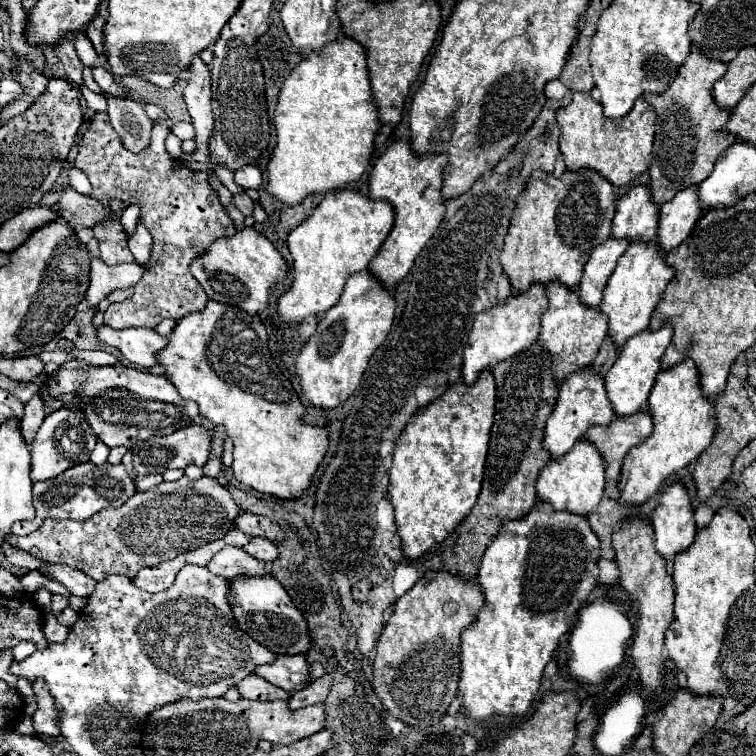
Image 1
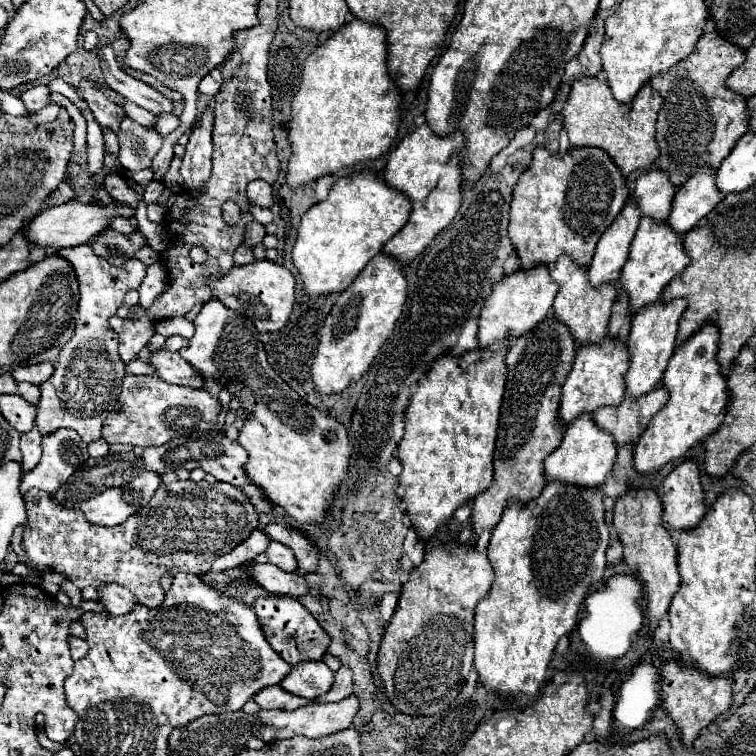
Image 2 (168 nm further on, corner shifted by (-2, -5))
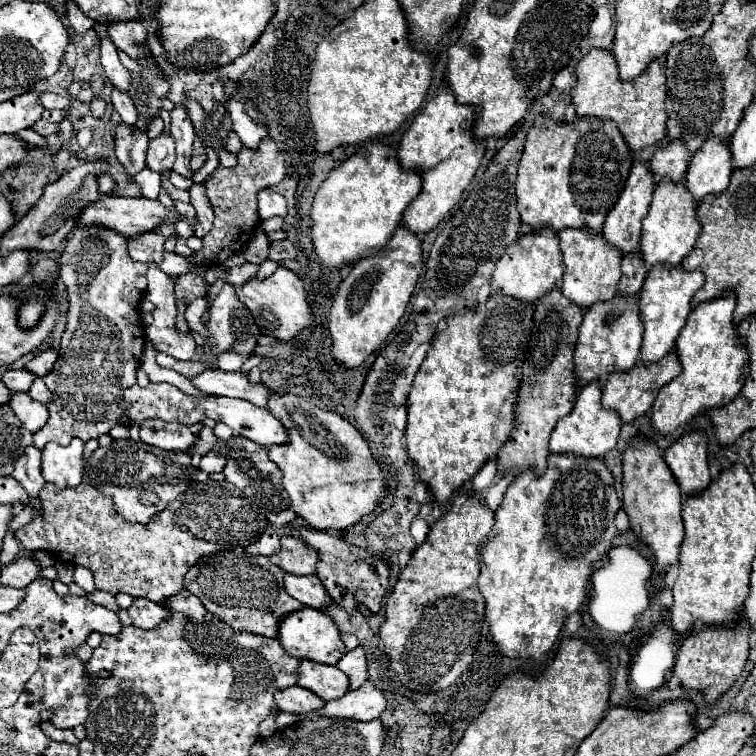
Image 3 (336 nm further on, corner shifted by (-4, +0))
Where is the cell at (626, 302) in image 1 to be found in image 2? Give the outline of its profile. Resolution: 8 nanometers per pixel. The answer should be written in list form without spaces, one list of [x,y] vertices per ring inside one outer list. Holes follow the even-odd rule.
[[[642,216],[640,226],[636,230],[636,236],[632,240],[628,262],[622,268],[622,276],[616,282],[618,292],[628,292],[630,296],[630,308],[632,312],[640,310],[644,304],[654,302],[660,298],[660,292],[666,288],[666,284],[678,276],[686,266],[690,258],[682,244],[682,234],[674,232],[668,222],[658,222],[650,216]]]

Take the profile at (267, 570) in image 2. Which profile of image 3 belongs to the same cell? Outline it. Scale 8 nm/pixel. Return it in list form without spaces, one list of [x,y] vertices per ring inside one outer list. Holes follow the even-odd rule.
[[[284,575],[284,587],[288,591],[288,595],[292,595],[294,599],[298,599],[300,603],[314,607],[314,609],[324,609],[324,605],[328,605],[330,597],[324,589],[324,585],[320,583],[320,579],[316,575]]]

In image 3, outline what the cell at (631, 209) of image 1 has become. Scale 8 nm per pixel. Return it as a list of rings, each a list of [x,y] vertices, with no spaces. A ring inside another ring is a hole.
[[[672,141],[664,149],[658,149],[648,161],[648,169],[654,173],[656,181],[670,179],[674,183],[682,181],[686,175],[690,155],[682,141]]]

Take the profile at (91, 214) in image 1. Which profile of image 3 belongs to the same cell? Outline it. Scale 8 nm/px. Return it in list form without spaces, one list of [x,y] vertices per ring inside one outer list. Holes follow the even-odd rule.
[[[148,231],[144,235],[128,237],[128,255],[134,261],[154,261],[156,265],[162,263],[164,253],[164,235],[160,231]]]

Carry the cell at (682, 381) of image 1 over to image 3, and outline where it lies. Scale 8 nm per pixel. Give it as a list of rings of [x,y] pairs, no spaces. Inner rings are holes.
[[[720,297],[710,303],[702,303],[690,311],[684,329],[676,339],[676,355],[682,365],[682,373],[668,385],[664,385],[652,405],[652,427],[670,435],[680,427],[686,427],[700,413],[724,407],[742,389],[742,373],[748,373],[748,353],[738,343],[736,327],[732,325],[736,299]]]

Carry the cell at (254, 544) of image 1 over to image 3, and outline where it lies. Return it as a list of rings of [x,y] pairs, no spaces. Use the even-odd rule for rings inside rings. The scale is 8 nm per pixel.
[[[282,537],[282,547],[268,559],[292,575],[312,575],[316,571],[316,551],[308,549],[298,537]]]

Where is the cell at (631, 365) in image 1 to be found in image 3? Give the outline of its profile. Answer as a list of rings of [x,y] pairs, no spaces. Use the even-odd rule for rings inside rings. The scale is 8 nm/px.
[[[654,267],[648,273],[638,299],[640,319],[644,323],[644,343],[640,351],[640,361],[644,365],[658,363],[674,349],[674,341],[680,329],[686,325],[686,317],[690,313],[690,299],[696,295],[700,287],[704,287],[704,275],[700,271],[682,271],[682,267]]]

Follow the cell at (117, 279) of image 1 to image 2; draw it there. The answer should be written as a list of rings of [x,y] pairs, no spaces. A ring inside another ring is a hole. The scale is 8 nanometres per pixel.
[[[86,244],[62,248],[58,254],[72,264],[78,278],[78,318],[74,336],[60,350],[54,374],[50,380],[40,384],[42,398],[38,404],[36,424],[42,436],[48,436],[60,428],[70,428],[76,430],[86,444],[90,444],[92,440],[100,438],[100,428],[114,408],[122,392],[122,380],[126,376],[124,362],[118,356],[118,336],[110,328],[108,320],[122,306],[124,294],[142,284],[146,266],[135,257],[122,266],[112,266],[102,256],[96,256]]]

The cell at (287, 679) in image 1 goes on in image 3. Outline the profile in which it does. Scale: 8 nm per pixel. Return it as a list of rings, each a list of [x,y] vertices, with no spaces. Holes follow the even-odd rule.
[[[302,661],[298,671],[298,685],[316,693],[324,701],[338,699],[348,691],[348,677],[336,665]]]

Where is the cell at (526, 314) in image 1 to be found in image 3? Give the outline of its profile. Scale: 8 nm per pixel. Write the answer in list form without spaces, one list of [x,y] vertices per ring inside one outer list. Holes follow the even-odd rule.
[[[542,229],[542,231],[532,231],[516,239],[506,253],[498,259],[496,271],[492,275],[492,285],[490,293],[494,295],[496,291],[502,291],[502,295],[512,297],[516,301],[522,301],[526,305],[536,303],[542,299],[548,291],[560,285],[560,279],[564,277],[564,263],[560,259],[560,247],[556,233]]]

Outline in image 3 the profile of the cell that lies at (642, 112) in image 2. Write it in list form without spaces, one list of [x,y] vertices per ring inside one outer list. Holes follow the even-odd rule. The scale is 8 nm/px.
[[[592,49],[576,65],[576,87],[572,89],[572,103],[578,117],[594,115],[600,119],[614,121],[628,145],[630,151],[642,151],[646,147],[658,145],[666,139],[666,77],[664,77],[666,57],[654,59],[644,75],[624,83],[618,79],[618,67],[610,51]]]

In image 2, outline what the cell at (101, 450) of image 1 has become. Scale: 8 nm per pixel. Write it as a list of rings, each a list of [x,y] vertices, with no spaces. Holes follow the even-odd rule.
[[[100,438],[100,440],[92,442],[92,444],[88,446],[88,454],[90,454],[92,458],[98,458],[98,456],[106,456],[106,454],[108,454],[108,442],[106,442],[104,438]]]

